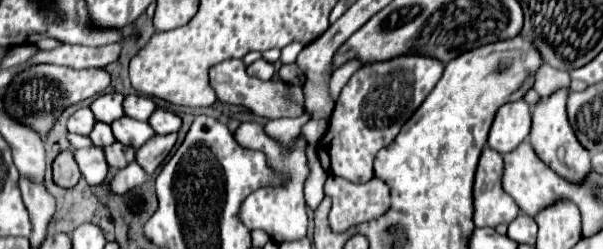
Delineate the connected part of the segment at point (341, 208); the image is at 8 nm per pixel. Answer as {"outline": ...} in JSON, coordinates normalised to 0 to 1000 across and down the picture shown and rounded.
{"outline":[[[546,707],[539,731],[539,787],[549,795],[546,900],[556,932],[622,884],[648,835],[645,755],[629,715],[615,715],[605,739],[582,739],[579,723]]]}

